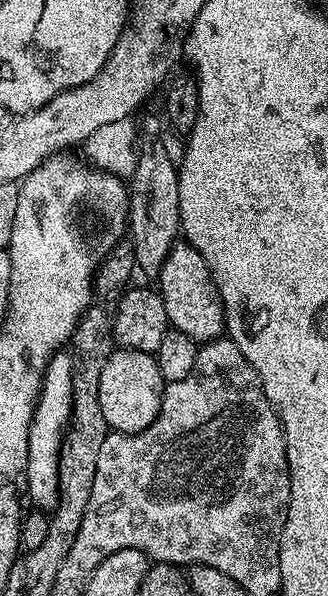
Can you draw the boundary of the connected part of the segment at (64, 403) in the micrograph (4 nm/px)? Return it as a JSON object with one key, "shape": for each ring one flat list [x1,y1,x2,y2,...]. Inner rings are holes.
{"shape":[[71,352,55,353,44,373,44,386,36,401,36,415,30,423,30,443,28,444,28,472,26,474,26,497,36,504,40,511,56,508,60,498,60,448,64,442,64,432,68,430,68,420,72,417,72,392,74,391,74,363]]}

